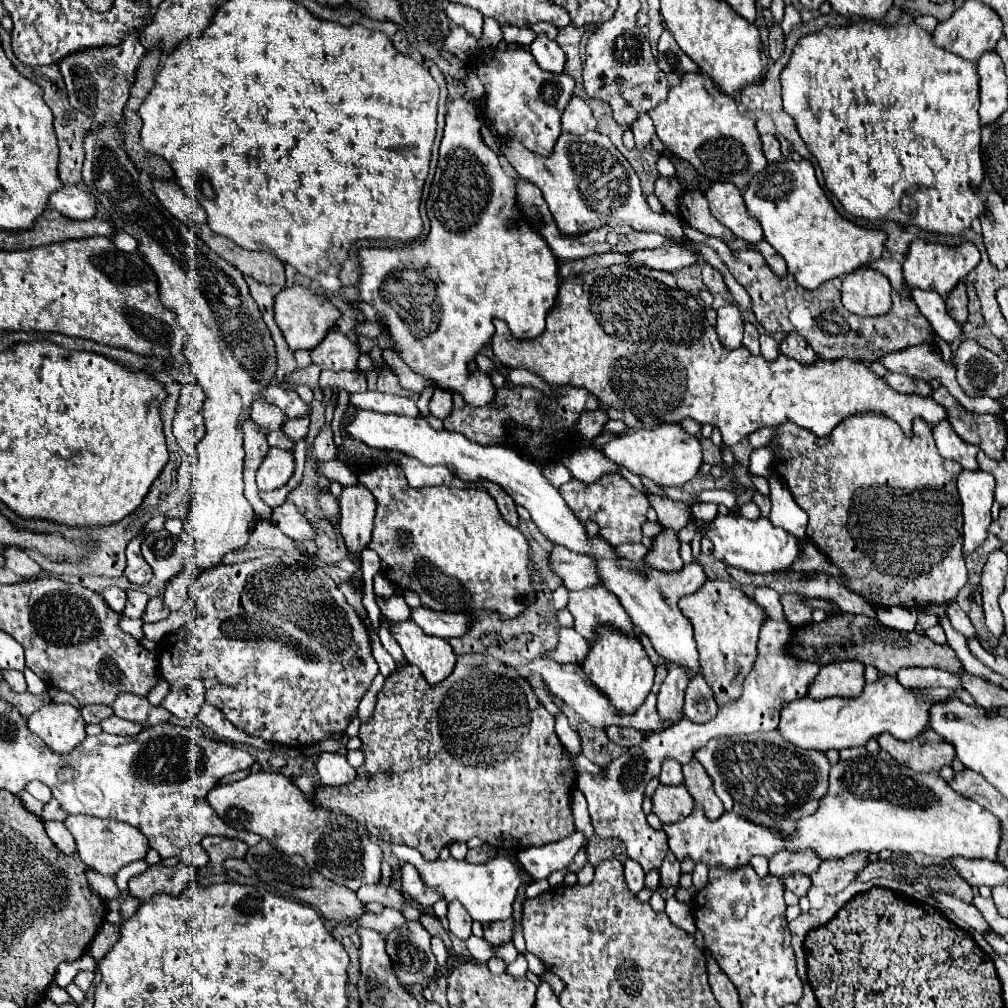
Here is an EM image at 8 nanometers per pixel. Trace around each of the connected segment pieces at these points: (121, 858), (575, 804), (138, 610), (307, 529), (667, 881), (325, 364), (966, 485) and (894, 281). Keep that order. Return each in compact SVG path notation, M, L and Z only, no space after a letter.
M69 815L65 819L67 829L75 837L77 851L81 859L97 873L103 875L115 875L121 867L145 859L147 855L147 837L141 835L139 829L127 825L127 823L117 823L113 819L93 819L93 815Z
M577 789L572 794L572 805L574 825L576 831L581 831L586 838L584 850L587 847L590 837L594 834L594 829L588 812L588 804L583 793Z
M127 591L127 605L125 605L125 611L123 615L125 617L131 617L131 619L141 619L143 617L143 611L147 607L147 593L143 591Z
M285 501L277 509L273 509L271 521L293 541L313 541L315 539L315 529L291 501Z
M671 851L665 855L665 861L659 869L659 875L661 875L661 883L663 885L679 885L679 875L681 875L681 869L679 869L679 859L675 859L675 855L671 855Z
M329 331L325 339L311 349L313 363L331 371L355 371L359 355L357 343L339 331Z
M961 471L957 477L963 519L963 551L975 551L987 537L991 525L991 505L995 479L987 471Z
M881 257L872 263L868 263L866 267L871 267L877 271L881 271L883 275L889 277L891 285L895 291L899 293L905 293L905 287L903 287L903 271L901 271L901 263L891 259L891 257Z

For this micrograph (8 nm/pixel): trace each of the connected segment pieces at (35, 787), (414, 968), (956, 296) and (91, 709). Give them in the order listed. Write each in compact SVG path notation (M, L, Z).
M31 781L31 783L27 783L25 789L27 789L33 797L37 797L39 801L43 801L43 803L47 803L47 801L51 799L51 791L49 791L49 787L43 785L43 783L39 783L39 781Z
M407 921L385 937L385 951L403 985L427 983L435 977L435 957L429 947L431 935L419 921Z
M959 281L957 287L953 291L949 291L949 295L945 297L945 303L947 303L947 313L959 325L963 325L967 321L967 287L965 287L965 281Z
M89 705L81 709L81 714L87 725L99 724L103 719L113 715L113 709L105 705Z

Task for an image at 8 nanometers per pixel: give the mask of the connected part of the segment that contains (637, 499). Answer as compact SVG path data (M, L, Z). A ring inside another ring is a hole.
M607 473L601 479L597 479L595 483L587 485L581 483L577 479L565 483L559 487L561 497L565 499L567 505L571 505L573 513L581 519L595 519L599 523L599 533L611 543L625 543L625 541L641 541L641 525L647 521L645 511L649 509L647 497L635 489L627 479L623 479L617 473Z

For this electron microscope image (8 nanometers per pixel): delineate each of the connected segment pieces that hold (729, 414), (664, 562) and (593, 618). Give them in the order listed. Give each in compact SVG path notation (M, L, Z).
M625 265L599 267L579 277L579 301L561 303L553 307L547 315L547 329L543 335L531 341L515 341L507 333L507 323L495 319L495 335L491 347L495 357L513 369L527 369L543 377L549 385L571 385L587 389L599 399L601 405L619 411L631 411L641 423L655 427L661 423L679 423L695 437L701 435L701 423L709 423L719 429L725 445L735 445L745 435L761 427L777 427L793 421L799 427L813 431L817 437L827 437L837 423L853 413L881 411L903 427L905 435L911 435L911 421L915 417L927 419L931 427L947 419L945 409L929 397L897 393L887 387L885 379L875 375L865 363L851 359L835 359L803 365L795 359L779 355L775 361L763 359L763 355L753 355L745 345L737 349L727 349L715 333L717 312L706 309L695 295L683 289L669 289L667 285L639 275L635 269Z
M663 529L655 539L653 539L653 547L649 549L647 555L647 565L661 569L661 571L679 571L683 569L683 559L679 554L680 542L677 539L677 531L673 529Z
M603 585L589 587L587 591L569 591L567 609L575 617L575 631L587 641L597 639L597 623L615 625L629 635L633 631L633 623L627 617L627 611L619 603L619 599Z

